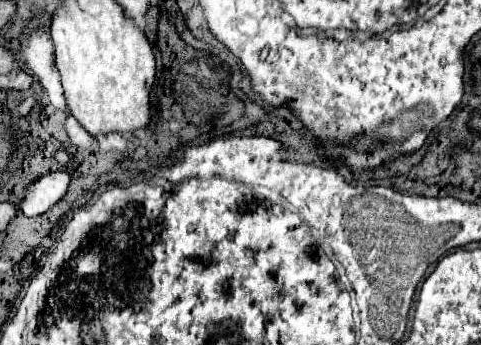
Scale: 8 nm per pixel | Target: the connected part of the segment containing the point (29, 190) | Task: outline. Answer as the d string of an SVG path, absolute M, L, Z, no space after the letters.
M53 171L37 177L33 183L25 187L23 199L19 203L21 211L27 217L37 217L51 209L57 201L63 199L67 187L69 187L71 175L65 171Z

